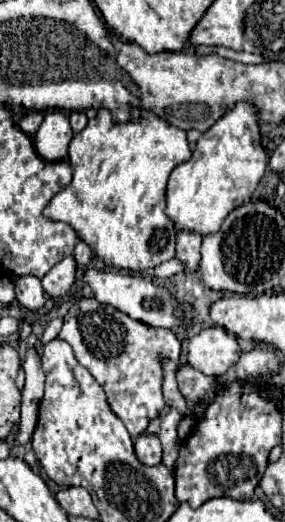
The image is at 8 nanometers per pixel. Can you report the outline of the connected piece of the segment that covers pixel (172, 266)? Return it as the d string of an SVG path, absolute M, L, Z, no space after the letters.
M172 258L172 260L168 260L168 262L158 264L150 274L152 274L154 278L168 278L168 276L174 276L174 274L178 274L178 272L182 272L182 270L184 270L182 262L176 260L176 258Z

